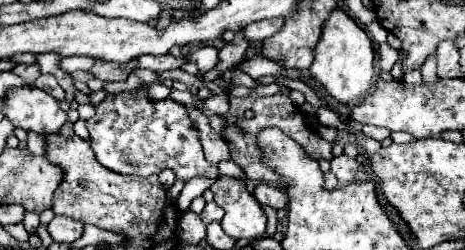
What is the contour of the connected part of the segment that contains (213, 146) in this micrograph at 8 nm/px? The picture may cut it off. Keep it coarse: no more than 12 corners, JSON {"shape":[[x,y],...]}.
{"shape":[[188,108],[200,130],[206,160],[214,166],[230,160],[228,144],[214,132],[210,120],[196,108]]}

